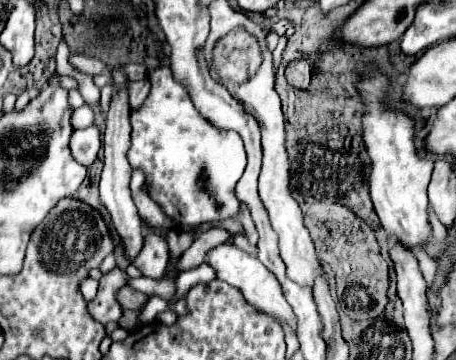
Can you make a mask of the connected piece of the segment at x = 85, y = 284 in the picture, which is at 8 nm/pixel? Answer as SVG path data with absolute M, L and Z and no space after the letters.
M86 277L86 281L84 281L84 279L80 281L78 289L80 289L82 297L84 297L86 301L90 301L90 299L94 299L94 295L96 295L96 289L98 289L98 281L96 281L96 279L90 279L90 277Z

